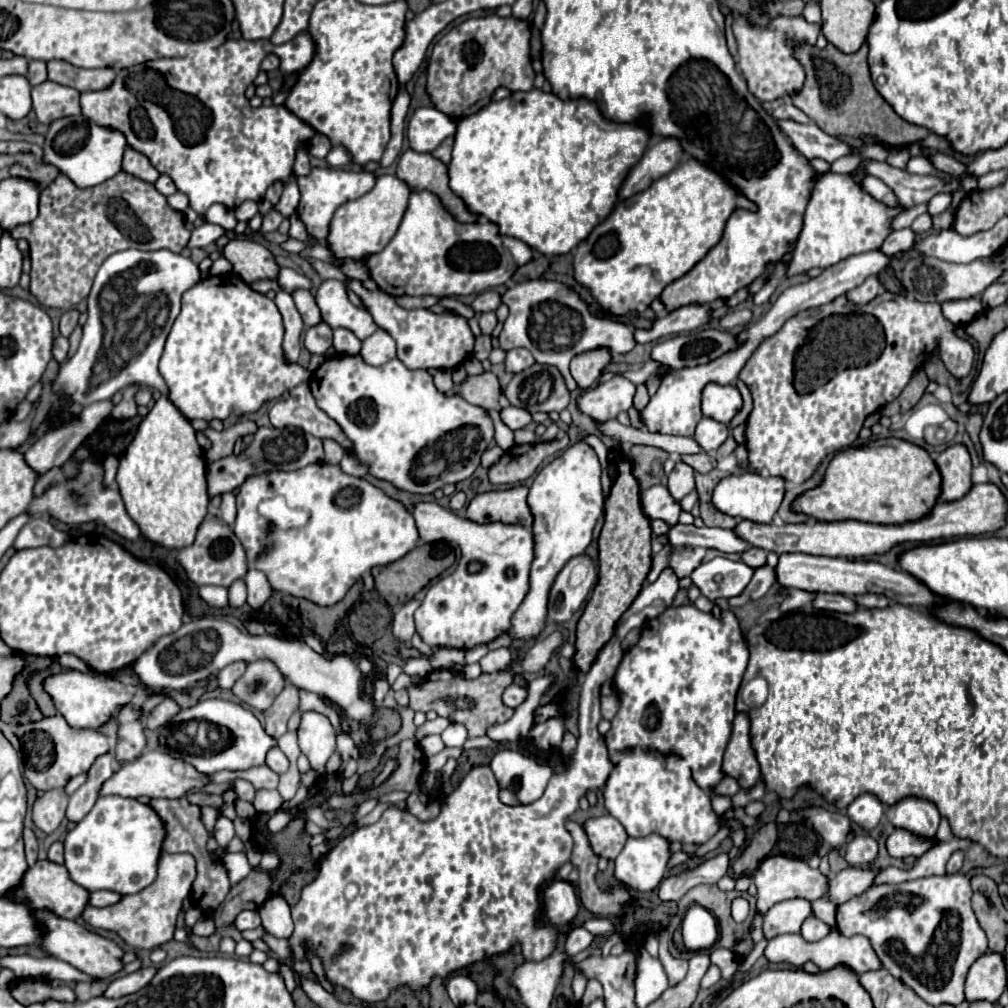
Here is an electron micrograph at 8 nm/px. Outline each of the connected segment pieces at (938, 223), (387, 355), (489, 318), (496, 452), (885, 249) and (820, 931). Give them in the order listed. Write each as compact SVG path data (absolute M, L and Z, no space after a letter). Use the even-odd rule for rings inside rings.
M948 209L948 211L932 217L934 229L948 229L952 225L952 221L954 221L954 209Z
M378 329L368 339L362 341L360 357L368 365L384 365L386 361L396 357L396 343L388 333L384 333L384 329Z
M490 311L490 313L480 313L480 329L482 329L482 333L486 333L486 335L490 335L492 333L492 329L496 327L496 313L494 311Z
M492 445L490 449L486 449L486 453L484 453L484 457L482 457L482 467L490 469L502 455L504 455L504 449L498 447L498 445Z
M912 229L894 231L894 233L890 233L890 235L884 239L880 251L882 251L886 257L892 257L892 255L896 255L896 253L902 253L902 251L910 249L910 245L914 243L914 237L916 237L916 235L912 233Z
M808 917L800 927L800 935L806 941L820 941L828 933L830 933L830 927L826 923L822 923L818 917Z

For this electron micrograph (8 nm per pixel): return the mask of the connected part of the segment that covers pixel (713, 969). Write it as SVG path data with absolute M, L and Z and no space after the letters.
M710 965L708 971L706 971L706 975L704 975L704 979L702 979L702 983L700 983L700 987L702 987L702 989L710 989L710 987L714 987L720 979L722 979L720 969L718 969L716 965Z

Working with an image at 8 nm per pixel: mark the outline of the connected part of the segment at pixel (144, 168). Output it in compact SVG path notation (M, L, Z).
M128 147L124 151L122 171L130 173L142 181L148 181L148 183L154 183L160 177L160 173L156 169L152 169L152 165L148 165L148 159L142 153L136 153L132 147Z

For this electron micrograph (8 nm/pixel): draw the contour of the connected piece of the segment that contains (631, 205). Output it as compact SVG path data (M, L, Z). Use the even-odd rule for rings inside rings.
M686 157L680 161L678 169L656 179L646 191L636 193L636 197L630 197L628 201L620 201L614 207L614 217L610 213L598 227L594 227L594 231L576 247L572 261L574 279L592 293L602 309L612 311L614 315L644 311L654 299L660 297L666 285L686 275L708 253L708 249L720 241L724 221L730 217L736 205L744 209L756 209L756 205L744 201L740 193L732 193L732 189L724 185L724 179L716 177L712 169L692 161L692 157Z

